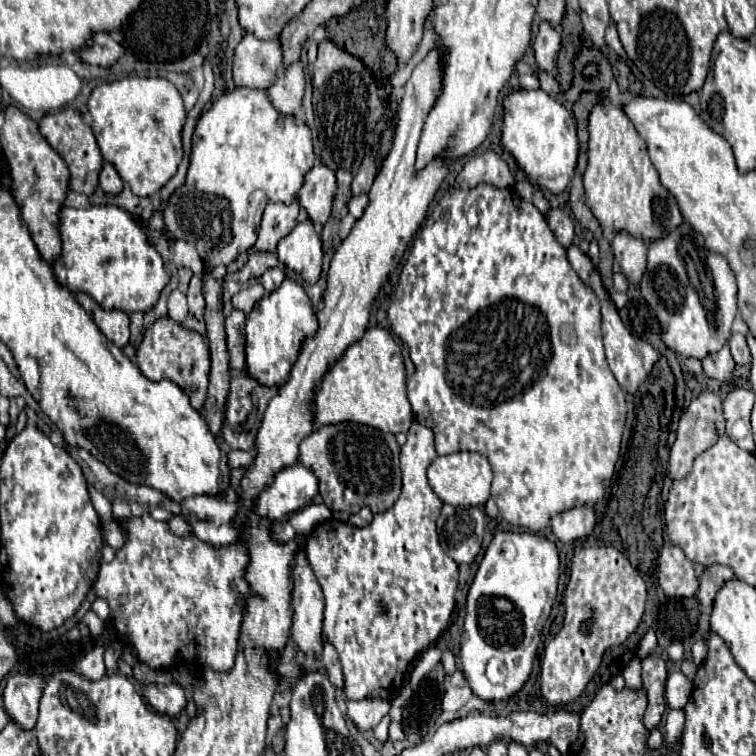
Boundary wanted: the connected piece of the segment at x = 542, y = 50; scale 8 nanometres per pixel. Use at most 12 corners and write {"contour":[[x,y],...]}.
{"contour":[[541,20],[535,58],[541,70],[555,70],[559,30]]}

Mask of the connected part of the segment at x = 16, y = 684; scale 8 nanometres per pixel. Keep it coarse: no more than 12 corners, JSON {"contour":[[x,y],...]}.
{"contour":[[15,674],[3,706],[25,730],[33,730],[45,674]]}

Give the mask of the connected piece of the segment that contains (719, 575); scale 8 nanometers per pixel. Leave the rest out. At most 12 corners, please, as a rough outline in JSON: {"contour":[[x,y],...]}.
{"contour":[[713,564],[699,578],[697,600],[713,606],[717,592],[733,580],[731,568]]}

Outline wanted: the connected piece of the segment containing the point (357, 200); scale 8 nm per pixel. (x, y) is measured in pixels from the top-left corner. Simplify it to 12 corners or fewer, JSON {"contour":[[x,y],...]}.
{"contour":[[367,194],[353,196],[347,208],[361,218],[367,204]]}

